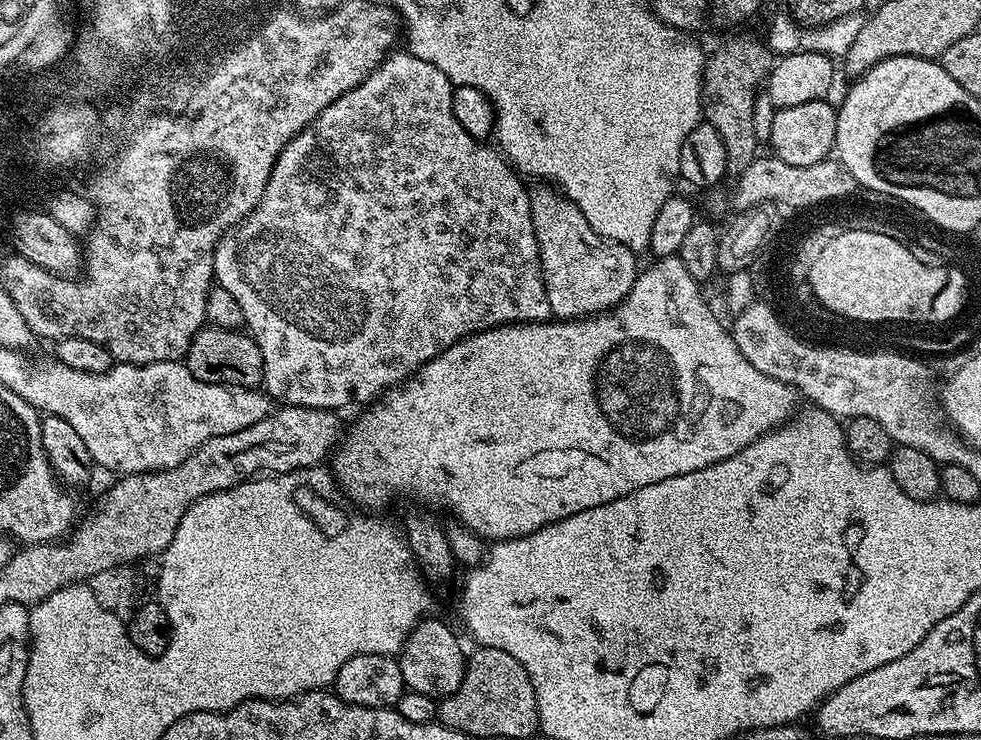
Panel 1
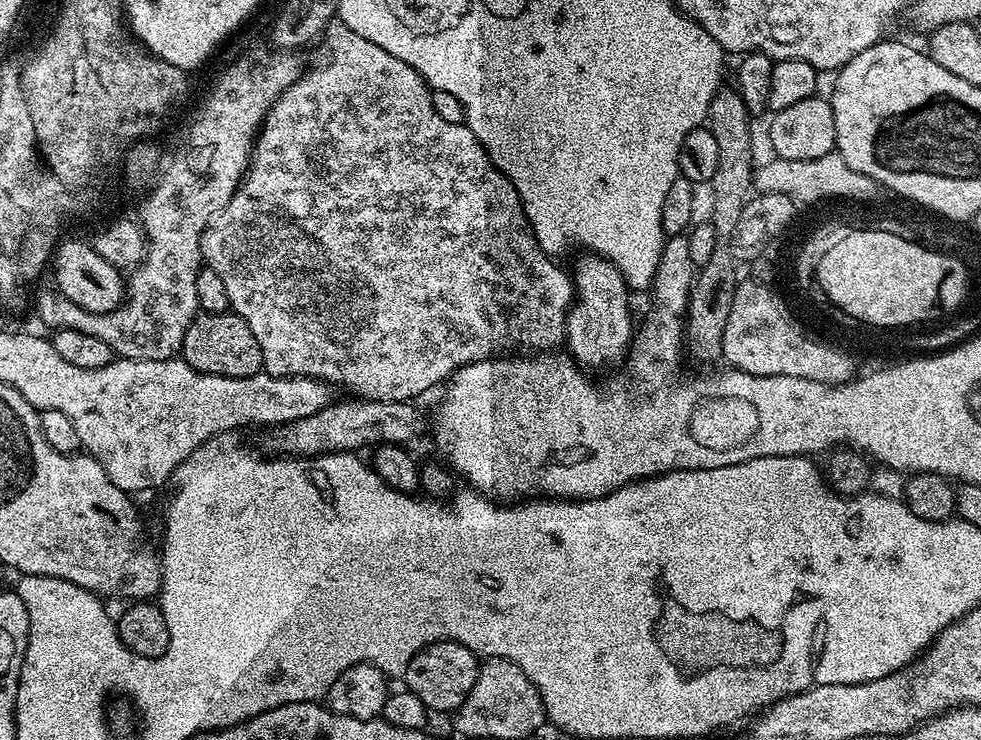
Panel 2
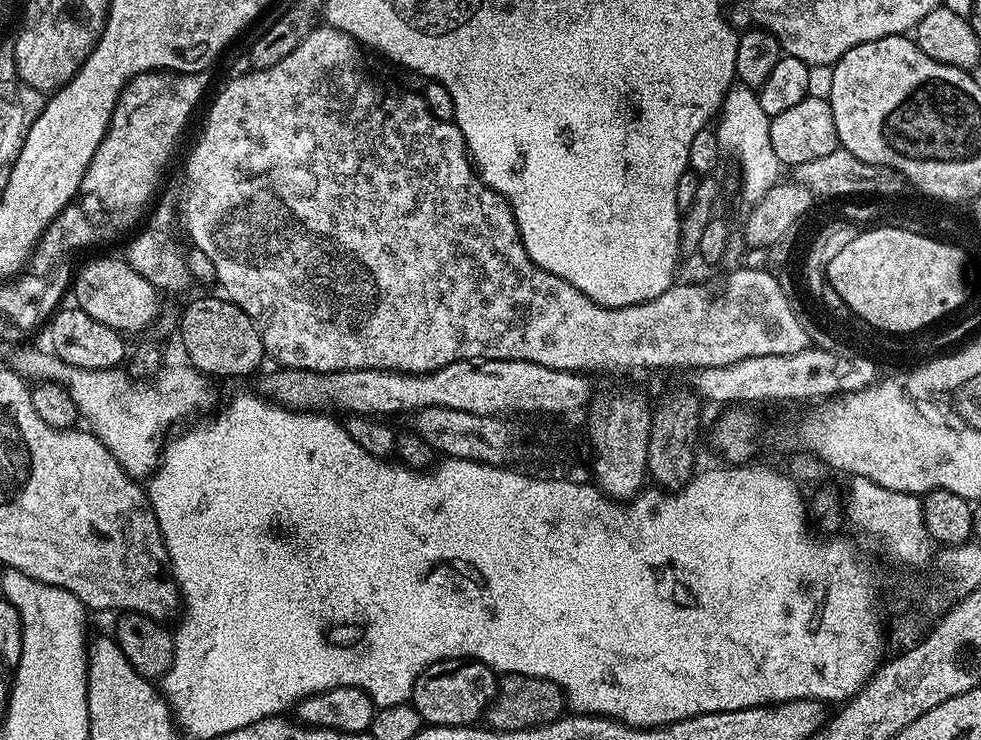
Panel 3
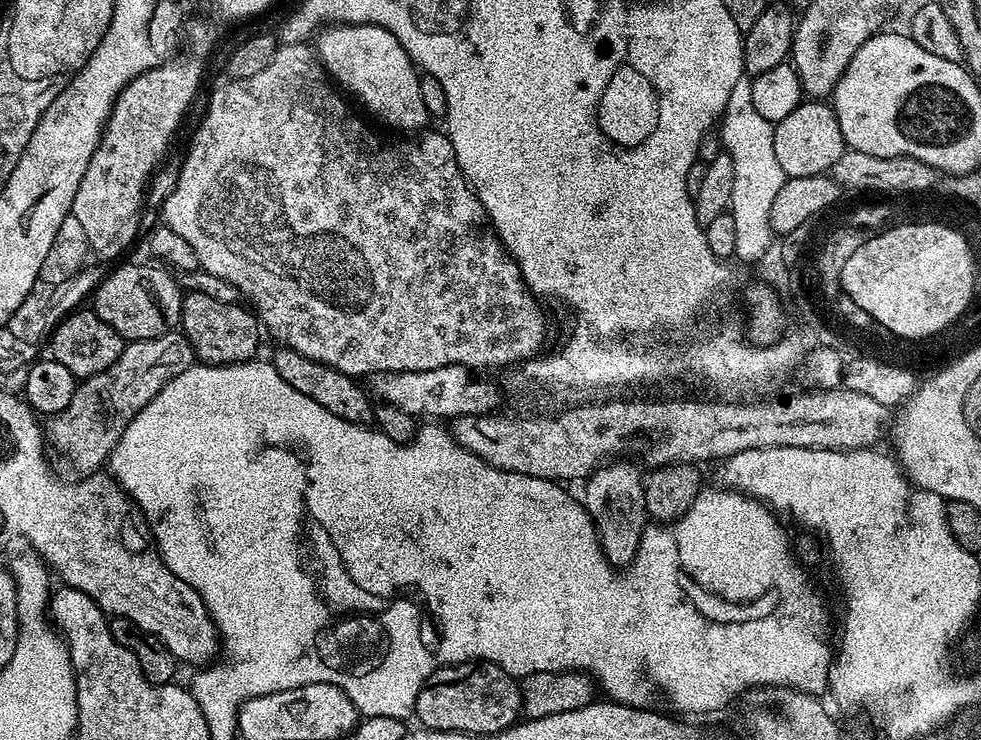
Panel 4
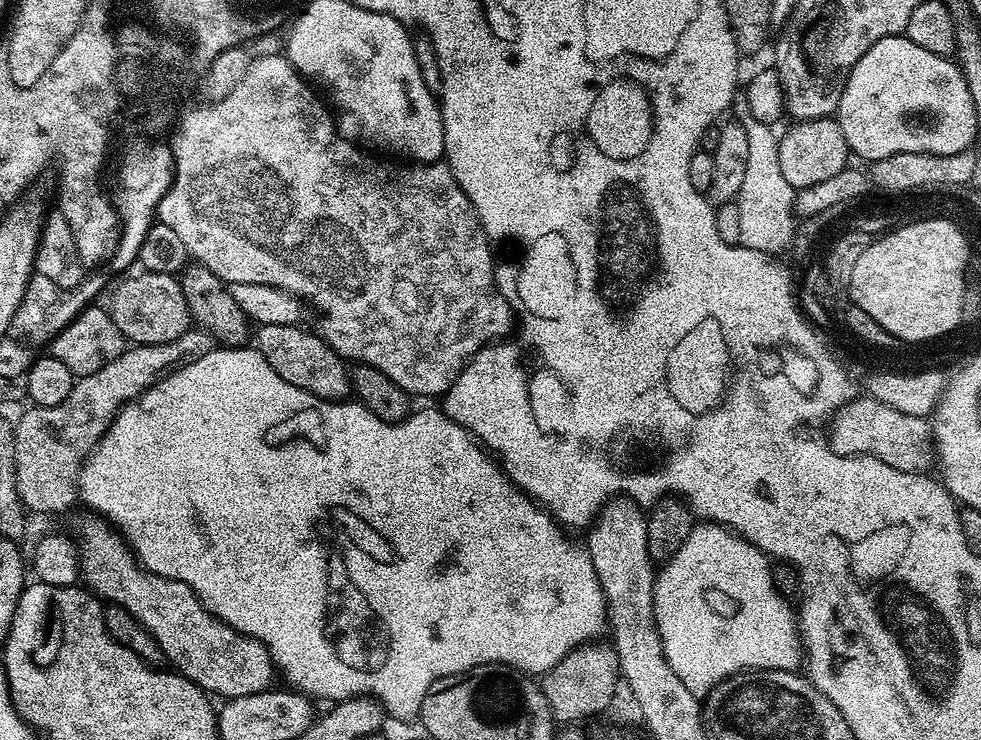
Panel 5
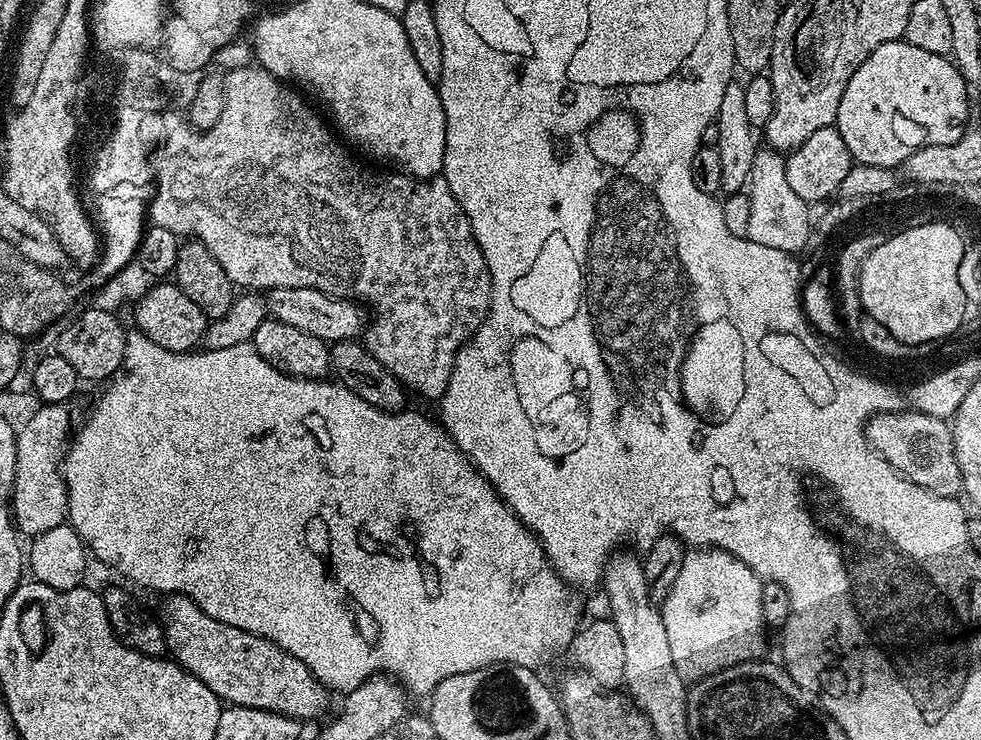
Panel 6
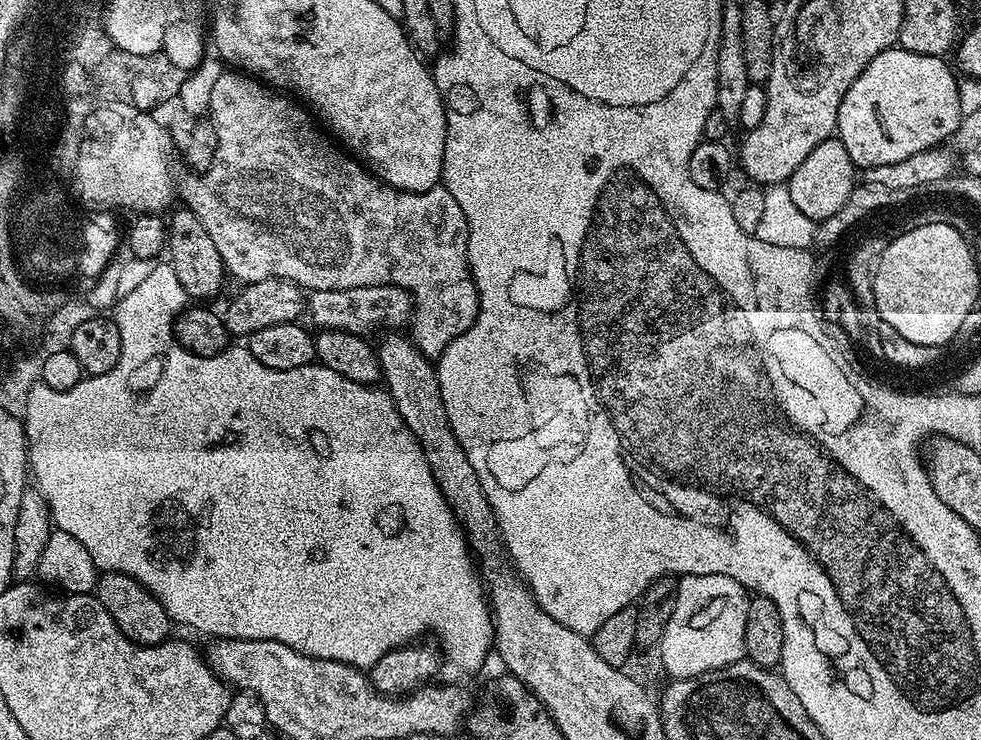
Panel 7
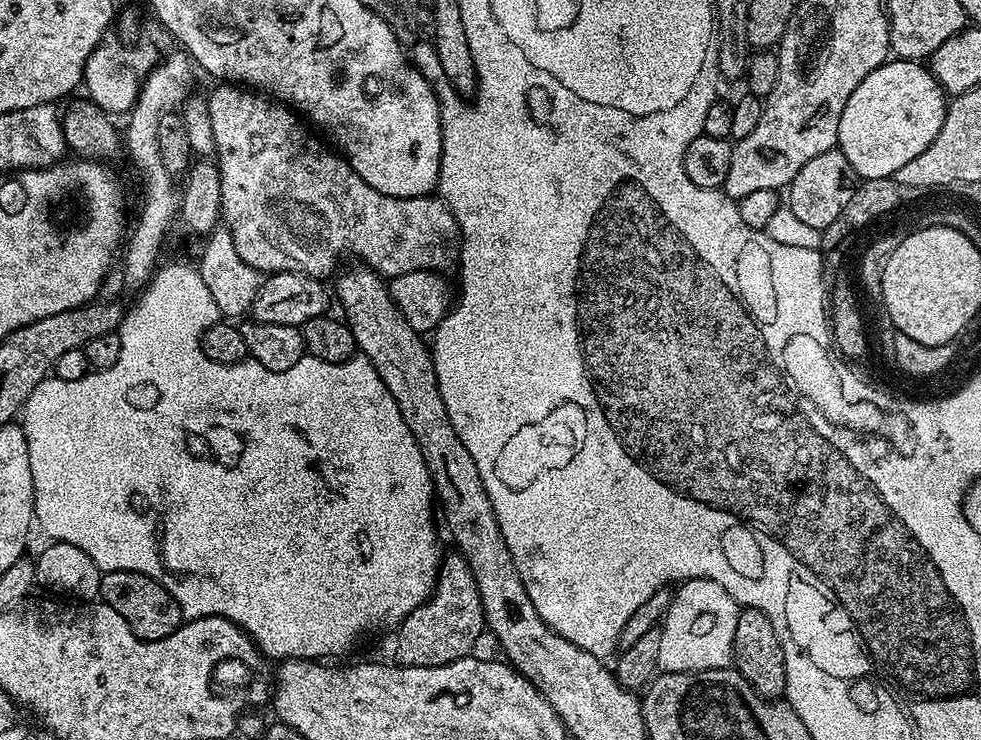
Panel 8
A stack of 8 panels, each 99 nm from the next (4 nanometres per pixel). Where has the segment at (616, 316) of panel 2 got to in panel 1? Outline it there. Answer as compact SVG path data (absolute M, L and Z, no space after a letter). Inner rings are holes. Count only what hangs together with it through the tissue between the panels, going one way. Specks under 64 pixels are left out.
M533 187L530 192L530 210L544 271L544 289L553 317L579 320L616 307L630 294L636 281L637 253L595 232L582 210L555 187L536 187L540 188Z

